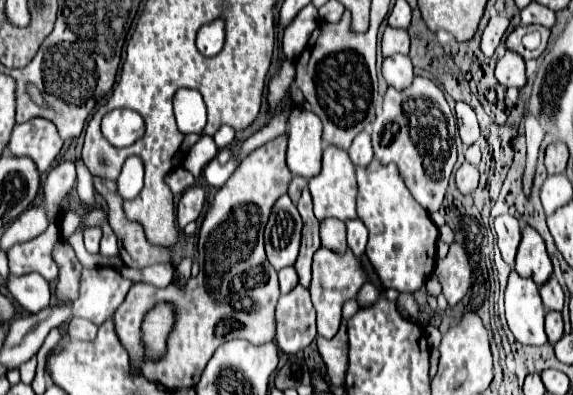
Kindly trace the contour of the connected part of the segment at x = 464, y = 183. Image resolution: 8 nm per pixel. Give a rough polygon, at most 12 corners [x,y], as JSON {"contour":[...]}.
{"contour":[[462,163],[456,185],[464,195],[478,187],[478,167]]}

